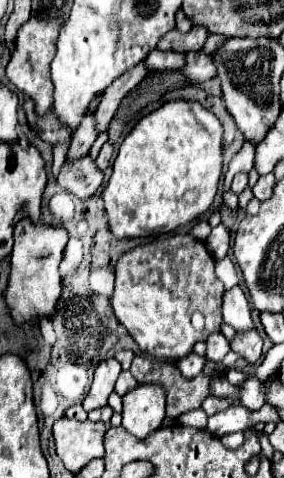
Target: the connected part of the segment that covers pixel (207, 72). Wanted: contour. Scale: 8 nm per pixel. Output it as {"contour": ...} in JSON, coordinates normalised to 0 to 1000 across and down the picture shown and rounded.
{"contour":[[[655,111],[655,132],[634,144],[634,157],[648,157],[669,178],[704,178],[704,174],[754,161],[754,144],[761,140],[754,140],[739,115]]]}

